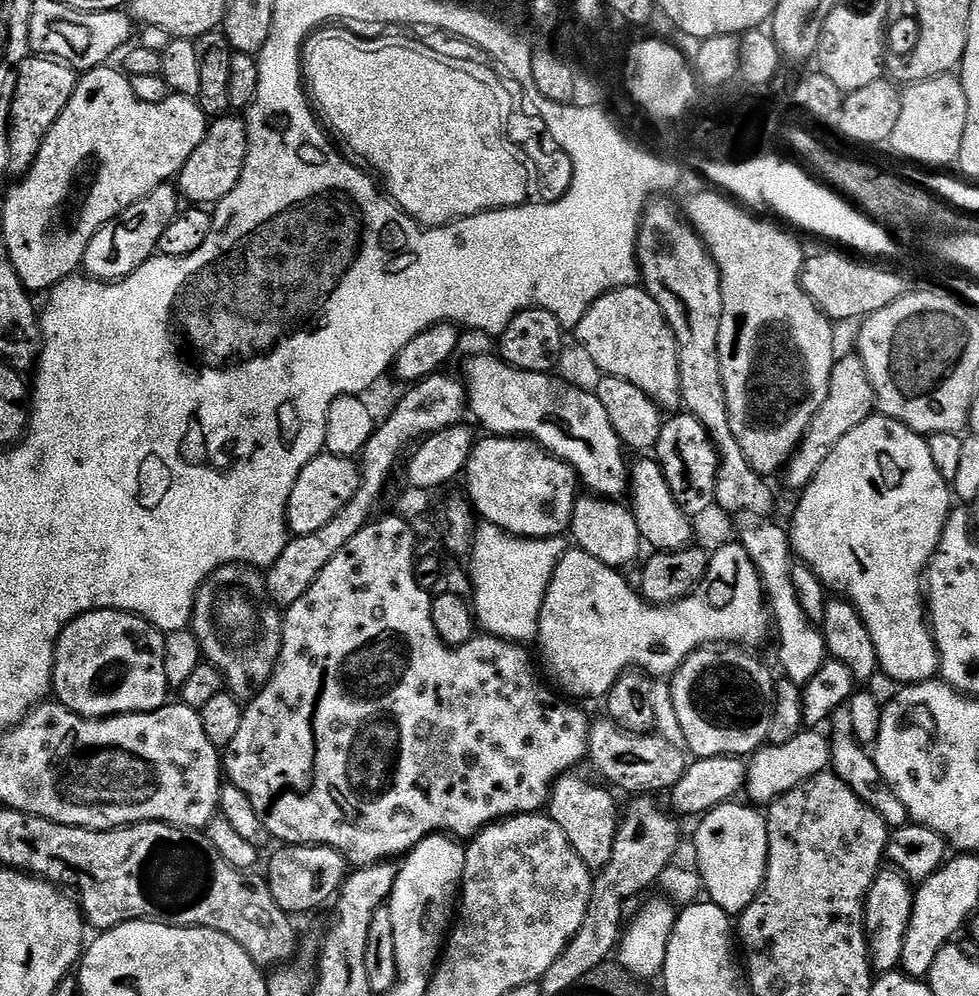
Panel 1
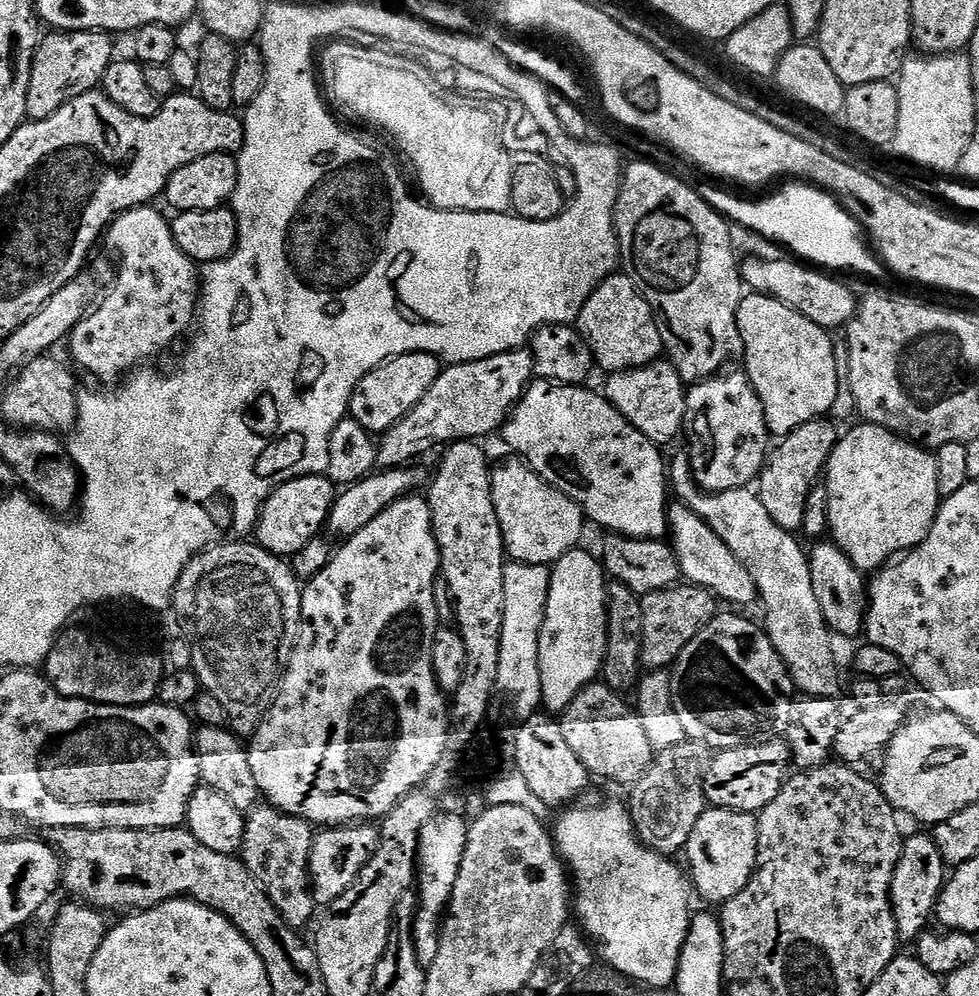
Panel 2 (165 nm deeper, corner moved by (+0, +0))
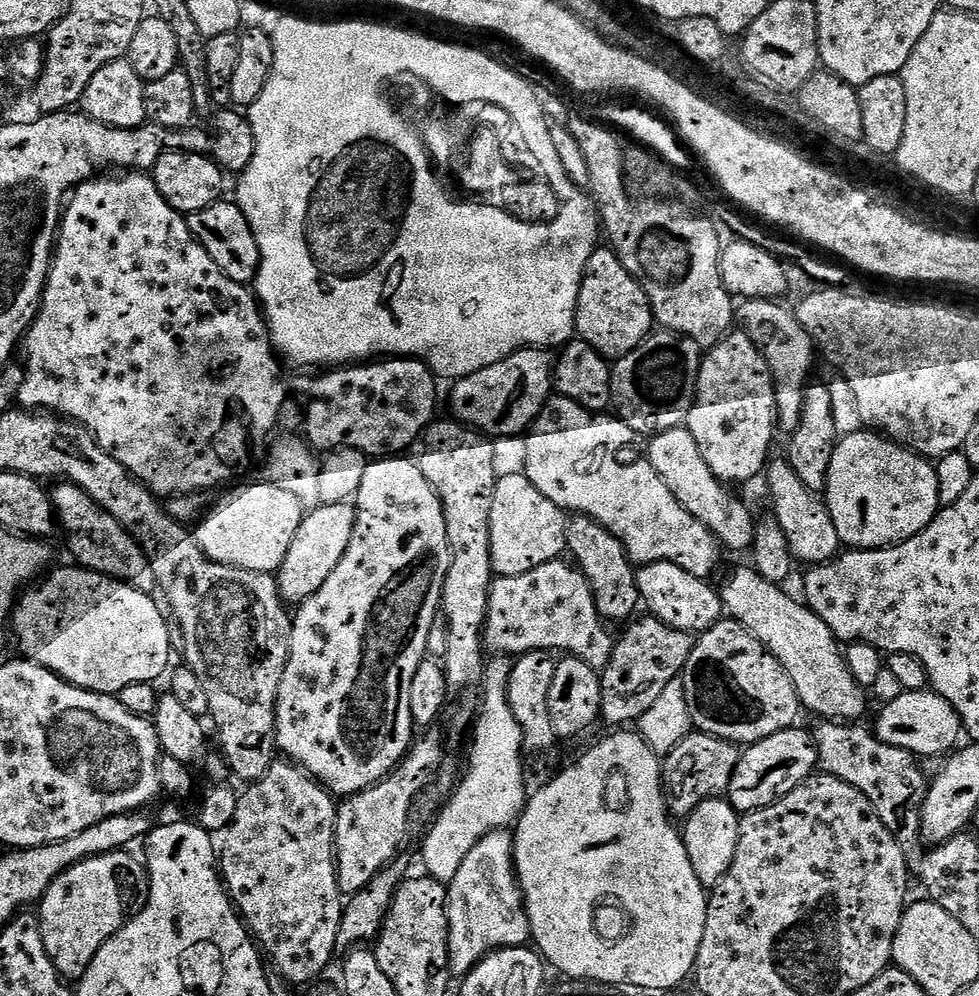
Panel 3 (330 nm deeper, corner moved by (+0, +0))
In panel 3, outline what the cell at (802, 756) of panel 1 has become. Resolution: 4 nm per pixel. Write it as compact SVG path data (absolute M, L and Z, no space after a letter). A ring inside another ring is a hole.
M902 691L898 698L885 703L880 709L882 710L876 716L876 724L874 723L874 731L878 739L890 746L898 746L902 750L912 752L917 758L940 755L943 757L961 743L960 715L956 713L954 706L946 702L946 698L942 698L937 692Z

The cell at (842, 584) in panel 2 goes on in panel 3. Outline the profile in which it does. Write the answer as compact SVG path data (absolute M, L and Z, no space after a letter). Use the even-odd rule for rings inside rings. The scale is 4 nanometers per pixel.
M773 459L767 465L768 492L772 495L775 515L786 534L786 542L790 542L793 557L804 566L826 564L841 555L842 545L838 538L838 529L834 526L834 518L830 518L827 503L817 493L803 484L802 478L794 472L787 459Z

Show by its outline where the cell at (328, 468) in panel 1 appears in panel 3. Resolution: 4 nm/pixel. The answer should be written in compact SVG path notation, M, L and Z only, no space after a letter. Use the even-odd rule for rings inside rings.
M280 482L267 483L248 484L230 493L225 500L217 502L216 508L209 510L204 521L201 519L195 525L196 541L214 562L242 570L279 573L290 542L294 542L294 534L302 526L306 507L291 487Z

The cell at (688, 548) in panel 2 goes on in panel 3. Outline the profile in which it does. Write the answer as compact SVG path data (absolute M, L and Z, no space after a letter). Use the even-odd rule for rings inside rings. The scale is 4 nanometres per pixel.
M745 566L745 568L738 569L725 582L724 588L719 589L719 594L720 601L724 604L725 613L731 619L737 620L759 644L763 644L769 652L772 652L774 658L778 658L778 662L786 670L790 682L794 682L800 703L807 711L809 708L816 718L826 720L859 721L860 715L868 708L868 700L864 697L867 695L844 661L841 641L837 640L830 630L830 626L826 626L826 622L822 622L822 618L818 618L818 614L814 614L807 603L801 602L799 599L796 601L794 597L787 596L783 592L784 590L781 585L771 584L766 578L762 578L762 574L758 574L755 568Z

